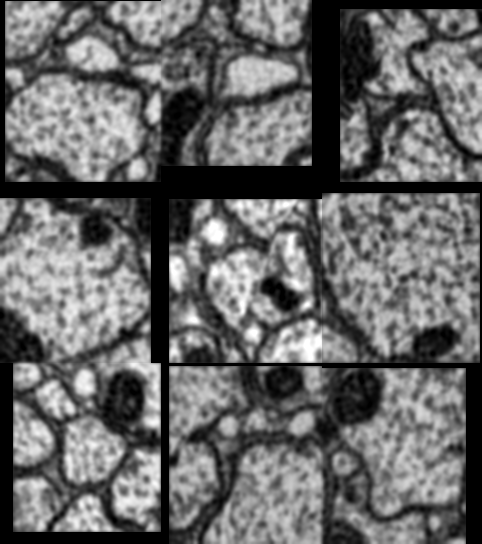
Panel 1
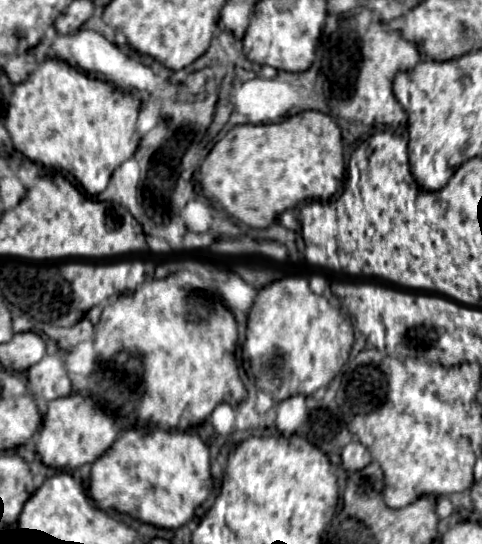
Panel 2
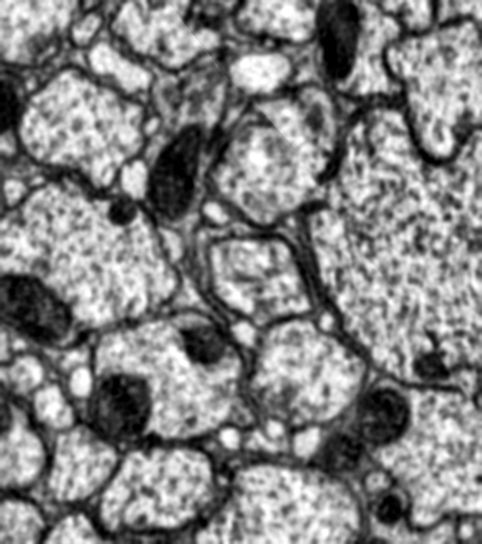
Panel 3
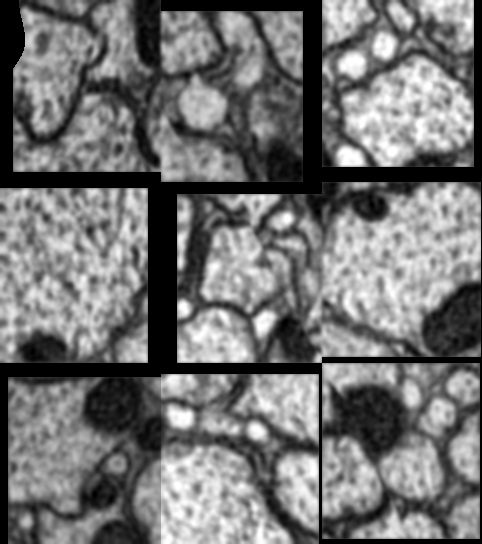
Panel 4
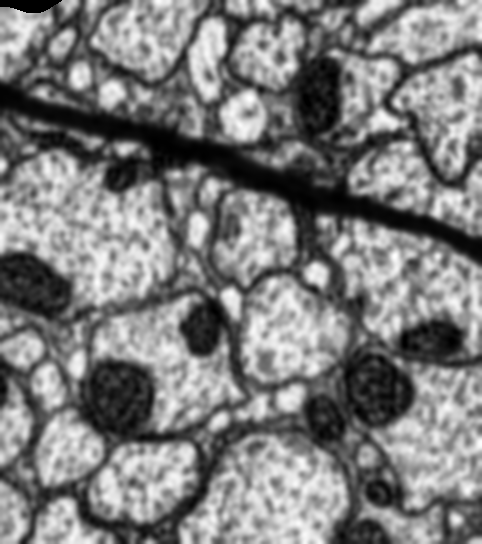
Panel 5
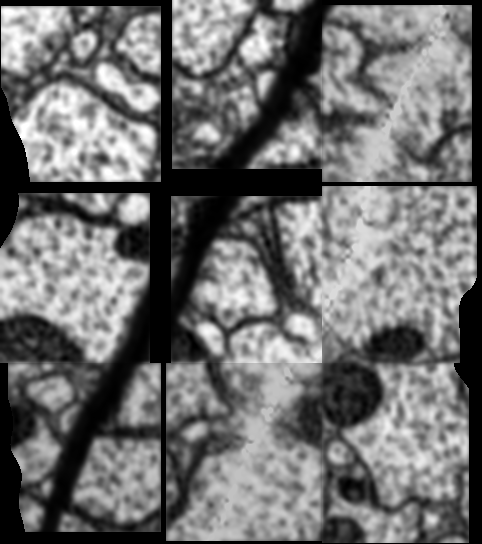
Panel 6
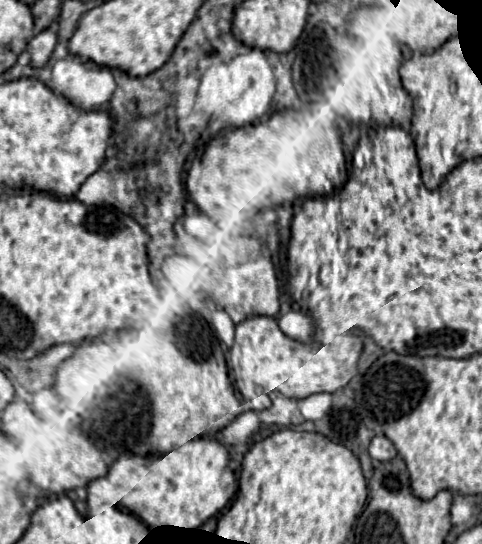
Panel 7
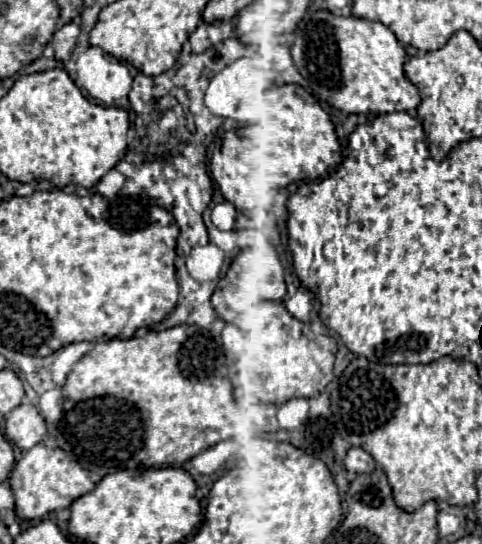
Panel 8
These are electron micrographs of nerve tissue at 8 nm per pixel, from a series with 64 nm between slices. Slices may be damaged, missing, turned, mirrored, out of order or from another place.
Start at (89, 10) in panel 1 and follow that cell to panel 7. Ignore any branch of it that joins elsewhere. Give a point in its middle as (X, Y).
(41, 47)

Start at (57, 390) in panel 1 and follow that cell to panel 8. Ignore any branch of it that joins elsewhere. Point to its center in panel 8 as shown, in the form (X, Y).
(24, 426)

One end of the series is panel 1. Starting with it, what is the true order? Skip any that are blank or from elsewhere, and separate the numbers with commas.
1, 2, 3, 4, 5, 6, 7, 8

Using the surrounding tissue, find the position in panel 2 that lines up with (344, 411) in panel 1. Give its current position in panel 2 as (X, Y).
(354, 401)

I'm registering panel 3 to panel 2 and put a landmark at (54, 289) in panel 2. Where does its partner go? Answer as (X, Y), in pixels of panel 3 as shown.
(50, 310)

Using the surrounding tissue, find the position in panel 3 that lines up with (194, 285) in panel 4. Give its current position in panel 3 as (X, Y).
(313, 299)

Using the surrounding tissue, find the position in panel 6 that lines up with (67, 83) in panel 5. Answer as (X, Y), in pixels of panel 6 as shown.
(93, 78)

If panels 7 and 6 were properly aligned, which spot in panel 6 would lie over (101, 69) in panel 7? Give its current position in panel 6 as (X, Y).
(145, 79)

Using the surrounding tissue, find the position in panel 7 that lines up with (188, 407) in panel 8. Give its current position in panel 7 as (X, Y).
(190, 393)

